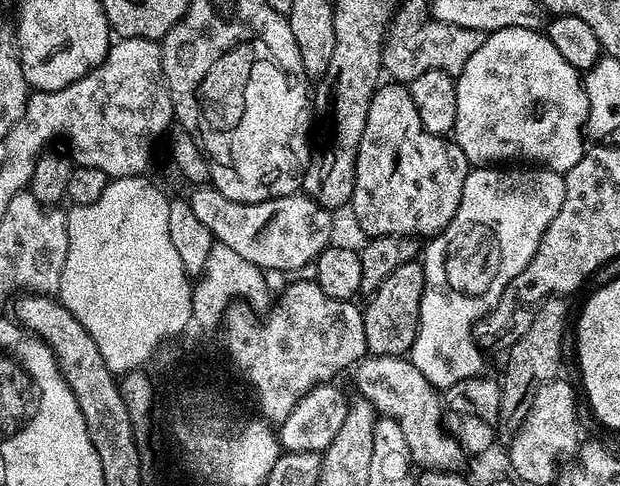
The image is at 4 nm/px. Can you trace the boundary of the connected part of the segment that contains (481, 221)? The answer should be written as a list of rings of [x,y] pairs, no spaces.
[[[473,168],[465,177],[463,184],[463,196],[459,208],[455,212],[455,216],[451,216],[451,220],[447,224],[447,228],[443,228],[438,234],[432,235],[424,243],[423,246],[423,265],[425,267],[425,291],[423,292],[423,300],[419,308],[419,325],[417,325],[417,339],[411,351],[411,360],[415,364],[415,368],[419,368],[419,372],[423,372],[426,380],[432,384],[434,388],[448,388],[459,384],[468,378],[476,378],[482,373],[481,370],[485,366],[485,358],[482,347],[479,345],[475,337],[475,327],[480,318],[484,318],[490,310],[495,308],[495,304],[505,294],[507,284],[511,284],[511,280],[515,280],[515,276],[519,276],[519,272],[523,272],[523,268],[527,268],[527,264],[531,264],[531,260],[535,256],[535,252],[539,248],[539,240],[543,240],[543,232],[547,232],[547,228],[551,224],[551,220],[555,220],[555,216],[559,216],[559,212],[563,208],[563,200],[565,199],[565,176],[564,173],[551,170],[548,168],[529,168],[533,170],[505,170],[509,168]]]

